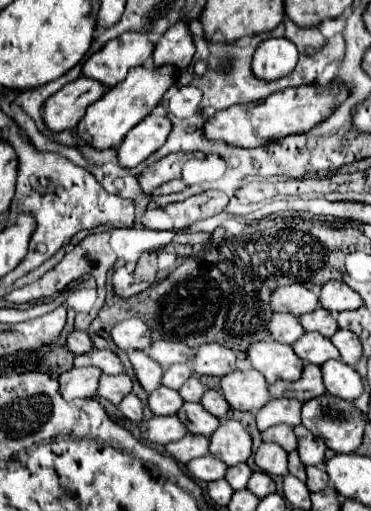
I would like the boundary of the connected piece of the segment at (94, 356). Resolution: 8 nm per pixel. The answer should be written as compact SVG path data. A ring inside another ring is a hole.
M90 350L82 356L76 356L74 366L76 368L94 366L94 368L100 368L104 374L120 374L122 372L122 362L118 360L118 356L112 350Z

